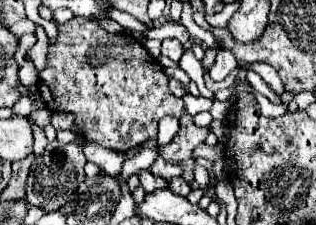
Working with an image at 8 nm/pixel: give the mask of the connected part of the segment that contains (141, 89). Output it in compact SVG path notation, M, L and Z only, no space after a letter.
M78 16L66 24L56 24L58 38L50 44L46 56L46 68L38 72L38 90L44 106L50 112L70 112L80 128L84 140L96 142L104 148L128 152L146 140L158 138L158 122L164 116L180 118L184 110L182 98L176 98L168 88L168 76L158 60L154 60L146 48L130 34L110 34L92 20L80 20Z

